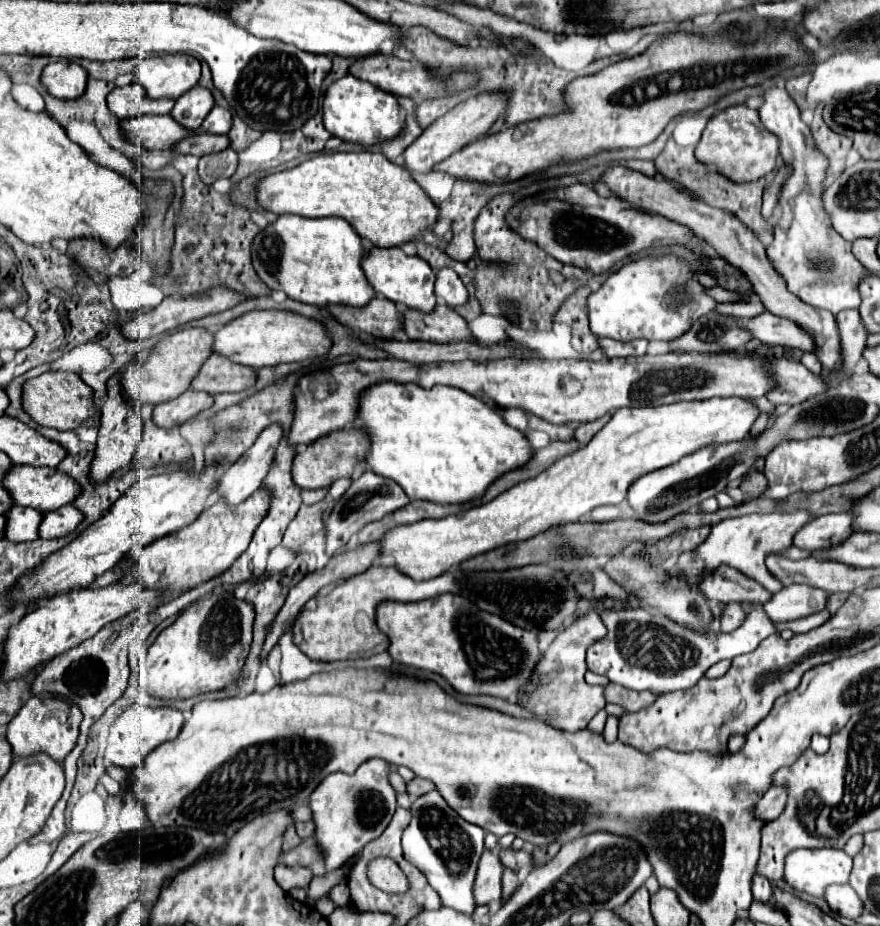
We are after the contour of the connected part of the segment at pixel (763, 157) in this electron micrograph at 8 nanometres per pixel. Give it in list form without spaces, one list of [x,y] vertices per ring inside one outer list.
[[[733,105],[709,119],[695,157],[703,163],[715,163],[719,173],[733,181],[755,181],[771,173],[779,165],[779,139],[761,125],[755,109],[747,105]]]

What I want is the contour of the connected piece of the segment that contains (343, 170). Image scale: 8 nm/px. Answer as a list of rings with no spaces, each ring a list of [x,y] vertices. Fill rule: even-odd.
[[[371,151],[319,153],[293,169],[267,175],[255,183],[255,201],[265,211],[275,215],[293,213],[301,217],[343,217],[363,239],[377,247],[403,245],[437,221],[437,207],[429,201],[419,183],[409,173],[405,173],[401,165],[395,165],[381,153]]]

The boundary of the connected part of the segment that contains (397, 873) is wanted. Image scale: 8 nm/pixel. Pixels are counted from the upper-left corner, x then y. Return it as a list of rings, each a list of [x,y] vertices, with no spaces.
[[[375,857],[367,865],[369,881],[387,893],[405,893],[409,887],[409,881],[405,879],[405,873],[391,861],[391,857]]]

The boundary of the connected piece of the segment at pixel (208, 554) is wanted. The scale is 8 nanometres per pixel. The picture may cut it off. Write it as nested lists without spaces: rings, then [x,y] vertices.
[[[255,491],[247,501],[235,507],[227,507],[223,501],[217,501],[215,505],[205,509],[199,519],[179,529],[177,533],[153,541],[147,547],[131,549],[125,559],[135,559],[135,565],[125,569],[125,575],[119,583],[129,585],[137,581],[145,589],[155,589],[159,591],[159,601],[173,599],[201,583],[207,583],[209,579],[227,571],[233,561],[247,549],[253,531],[265,517],[267,509],[267,495],[261,491]]]

